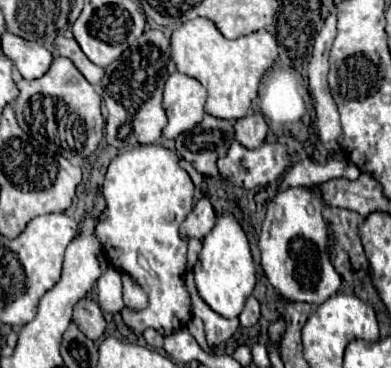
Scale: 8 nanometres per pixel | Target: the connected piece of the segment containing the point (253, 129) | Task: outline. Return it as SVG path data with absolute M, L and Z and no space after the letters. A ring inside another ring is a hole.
M251 112L237 120L235 124L237 142L245 148L259 148L267 136L267 122L259 112Z

